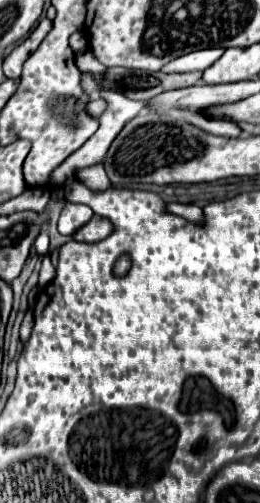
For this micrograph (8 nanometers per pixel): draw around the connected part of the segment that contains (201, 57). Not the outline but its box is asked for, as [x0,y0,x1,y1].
[161,48,225,72]

